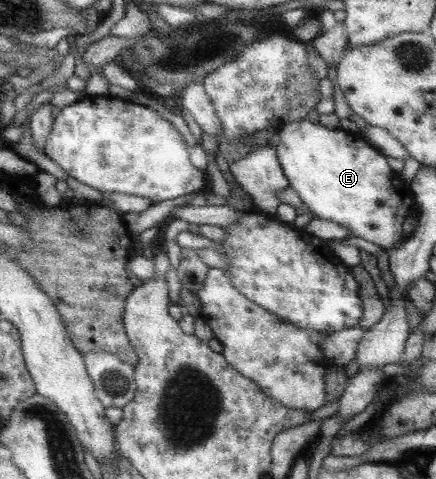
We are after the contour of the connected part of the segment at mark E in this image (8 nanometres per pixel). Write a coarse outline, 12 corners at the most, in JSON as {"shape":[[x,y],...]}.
{"shape":[[278,126],[275,151],[313,217],[382,249],[408,184],[360,132]]}

